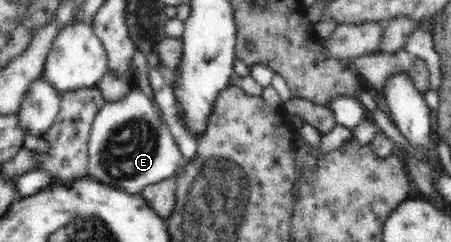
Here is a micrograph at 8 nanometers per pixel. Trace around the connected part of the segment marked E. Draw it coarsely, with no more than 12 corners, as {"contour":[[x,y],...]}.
{"contour":[[136,85],[105,104],[87,174],[140,195],[183,155]]}

